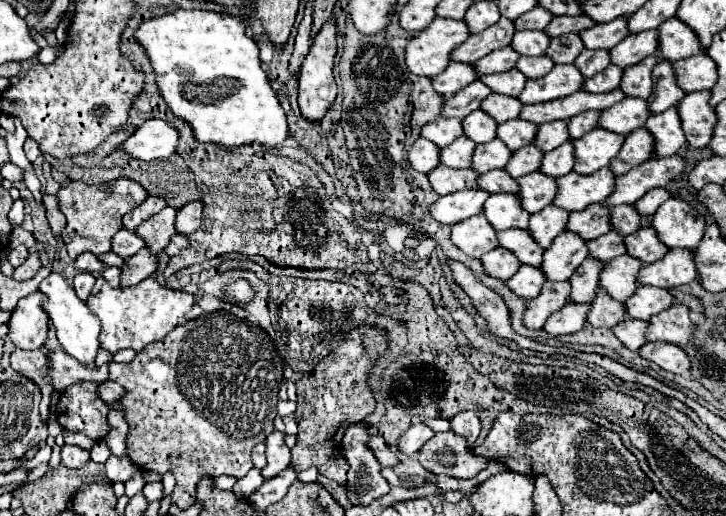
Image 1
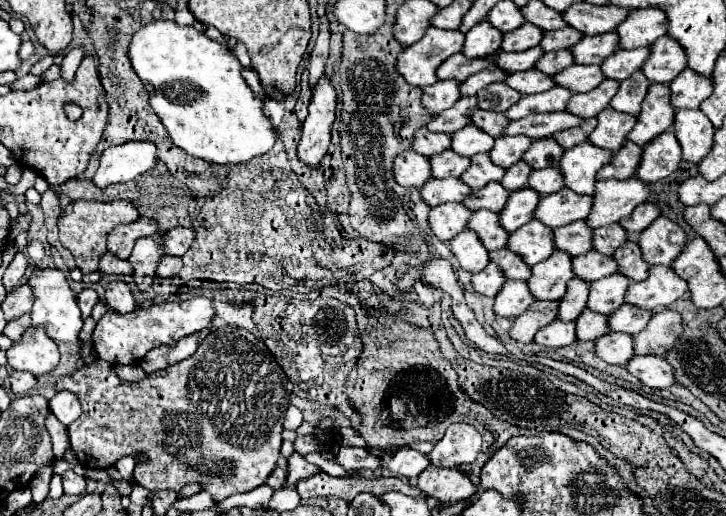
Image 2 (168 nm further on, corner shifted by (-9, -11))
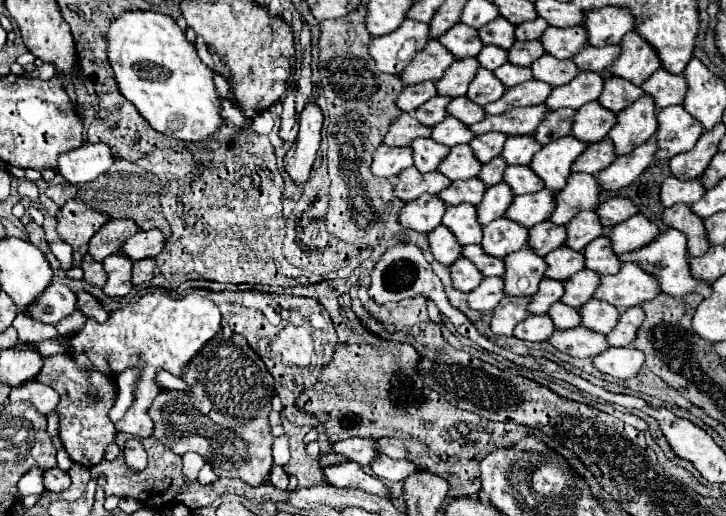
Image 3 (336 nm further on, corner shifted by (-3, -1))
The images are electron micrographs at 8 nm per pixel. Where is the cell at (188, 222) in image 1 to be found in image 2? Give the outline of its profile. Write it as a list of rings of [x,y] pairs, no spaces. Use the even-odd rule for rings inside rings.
[[[173,227],[171,231],[165,233],[165,239],[163,239],[163,253],[165,253],[165,255],[183,257],[185,251],[191,247],[193,239],[195,239],[195,231],[193,231],[193,229]]]

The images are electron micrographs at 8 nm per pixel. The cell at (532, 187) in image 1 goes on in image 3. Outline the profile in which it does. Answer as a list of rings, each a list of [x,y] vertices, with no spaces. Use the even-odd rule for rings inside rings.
[[[497,183],[487,189],[481,205],[477,205],[477,215],[481,219],[481,225],[491,223],[497,217],[503,217],[509,205],[513,203],[513,191],[507,183]]]

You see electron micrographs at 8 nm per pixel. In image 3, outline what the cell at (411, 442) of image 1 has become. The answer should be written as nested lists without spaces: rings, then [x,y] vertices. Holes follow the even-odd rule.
[[[381,453],[371,461],[371,469],[379,479],[403,481],[409,473],[413,473],[417,469],[417,465],[409,459],[391,459]]]

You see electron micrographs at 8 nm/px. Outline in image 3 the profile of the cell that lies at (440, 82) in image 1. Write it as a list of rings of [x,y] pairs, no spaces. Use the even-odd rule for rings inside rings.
[[[433,81],[407,85],[403,89],[403,93],[397,97],[397,107],[409,113],[409,111],[415,111],[417,107],[421,107],[423,103],[427,103],[429,99],[433,99],[435,95],[437,95],[437,87]]]

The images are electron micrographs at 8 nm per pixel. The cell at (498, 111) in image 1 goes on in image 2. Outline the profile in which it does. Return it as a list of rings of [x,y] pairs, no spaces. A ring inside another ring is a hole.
[[[477,109],[473,115],[471,115],[471,123],[479,129],[483,129],[485,133],[489,133],[491,137],[501,137],[501,131],[507,127],[509,119],[503,115],[503,113],[495,113],[495,111],[483,111],[483,109]]]

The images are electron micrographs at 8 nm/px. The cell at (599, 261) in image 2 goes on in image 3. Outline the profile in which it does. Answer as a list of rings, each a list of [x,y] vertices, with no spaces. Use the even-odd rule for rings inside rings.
[[[569,247],[555,249],[545,257],[545,261],[549,261],[549,273],[545,275],[557,281],[567,281],[571,275],[585,269],[585,253],[573,251]]]

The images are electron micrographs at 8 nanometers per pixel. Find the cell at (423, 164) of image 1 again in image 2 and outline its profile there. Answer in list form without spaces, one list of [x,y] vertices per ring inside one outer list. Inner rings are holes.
[[[403,151],[393,161],[395,183],[403,187],[423,187],[427,177],[431,177],[431,163],[425,155],[415,151]]]

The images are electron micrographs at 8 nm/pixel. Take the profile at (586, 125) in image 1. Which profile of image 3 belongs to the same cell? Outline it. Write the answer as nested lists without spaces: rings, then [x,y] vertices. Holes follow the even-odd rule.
[[[557,109],[557,111],[549,113],[545,123],[541,123],[539,129],[535,129],[533,137],[537,137],[537,141],[541,141],[541,145],[547,145],[559,137],[569,135],[571,127],[573,127],[575,113],[577,111],[573,111],[573,109]]]

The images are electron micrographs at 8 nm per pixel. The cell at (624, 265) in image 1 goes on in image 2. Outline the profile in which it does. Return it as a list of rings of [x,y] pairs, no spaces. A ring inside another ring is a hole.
[[[619,273],[597,279],[589,287],[587,309],[601,313],[601,315],[609,315],[611,311],[615,311],[617,307],[623,305],[623,295],[627,291],[627,285],[629,285],[629,281]]]

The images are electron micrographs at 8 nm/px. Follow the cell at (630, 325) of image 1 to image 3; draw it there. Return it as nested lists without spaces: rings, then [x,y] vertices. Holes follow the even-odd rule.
[[[585,327],[557,331],[549,339],[549,343],[553,347],[557,347],[559,351],[569,353],[573,357],[591,357],[591,359],[609,349],[605,333],[597,333],[597,331],[585,329]]]

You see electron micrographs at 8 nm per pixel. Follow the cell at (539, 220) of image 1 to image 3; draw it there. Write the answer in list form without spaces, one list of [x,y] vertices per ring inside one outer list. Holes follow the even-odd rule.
[[[499,217],[483,227],[481,247],[493,257],[505,257],[521,247],[527,247],[527,241],[529,229],[525,225],[517,225],[517,221]]]

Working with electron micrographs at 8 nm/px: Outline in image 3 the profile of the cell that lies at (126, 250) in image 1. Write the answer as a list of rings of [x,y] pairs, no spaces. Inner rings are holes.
[[[89,253],[83,257],[81,267],[83,267],[83,271],[85,271],[85,277],[83,277],[85,281],[89,281],[89,283],[93,283],[93,285],[99,285],[99,287],[105,285],[105,281],[107,281],[107,271],[105,271],[103,265],[101,265],[99,261],[95,261]]]

